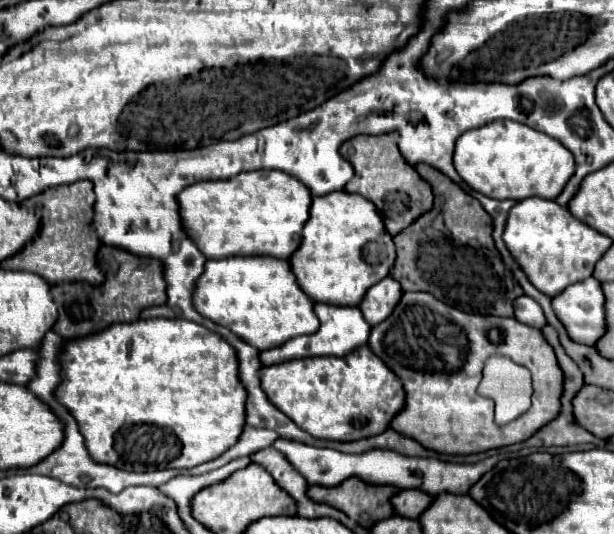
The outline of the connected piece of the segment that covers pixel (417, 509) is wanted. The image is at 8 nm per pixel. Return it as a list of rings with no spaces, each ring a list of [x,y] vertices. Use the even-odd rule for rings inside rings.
[[[398,490],[396,496],[392,496],[394,514],[404,518],[418,518],[430,500],[432,498],[422,490]]]

